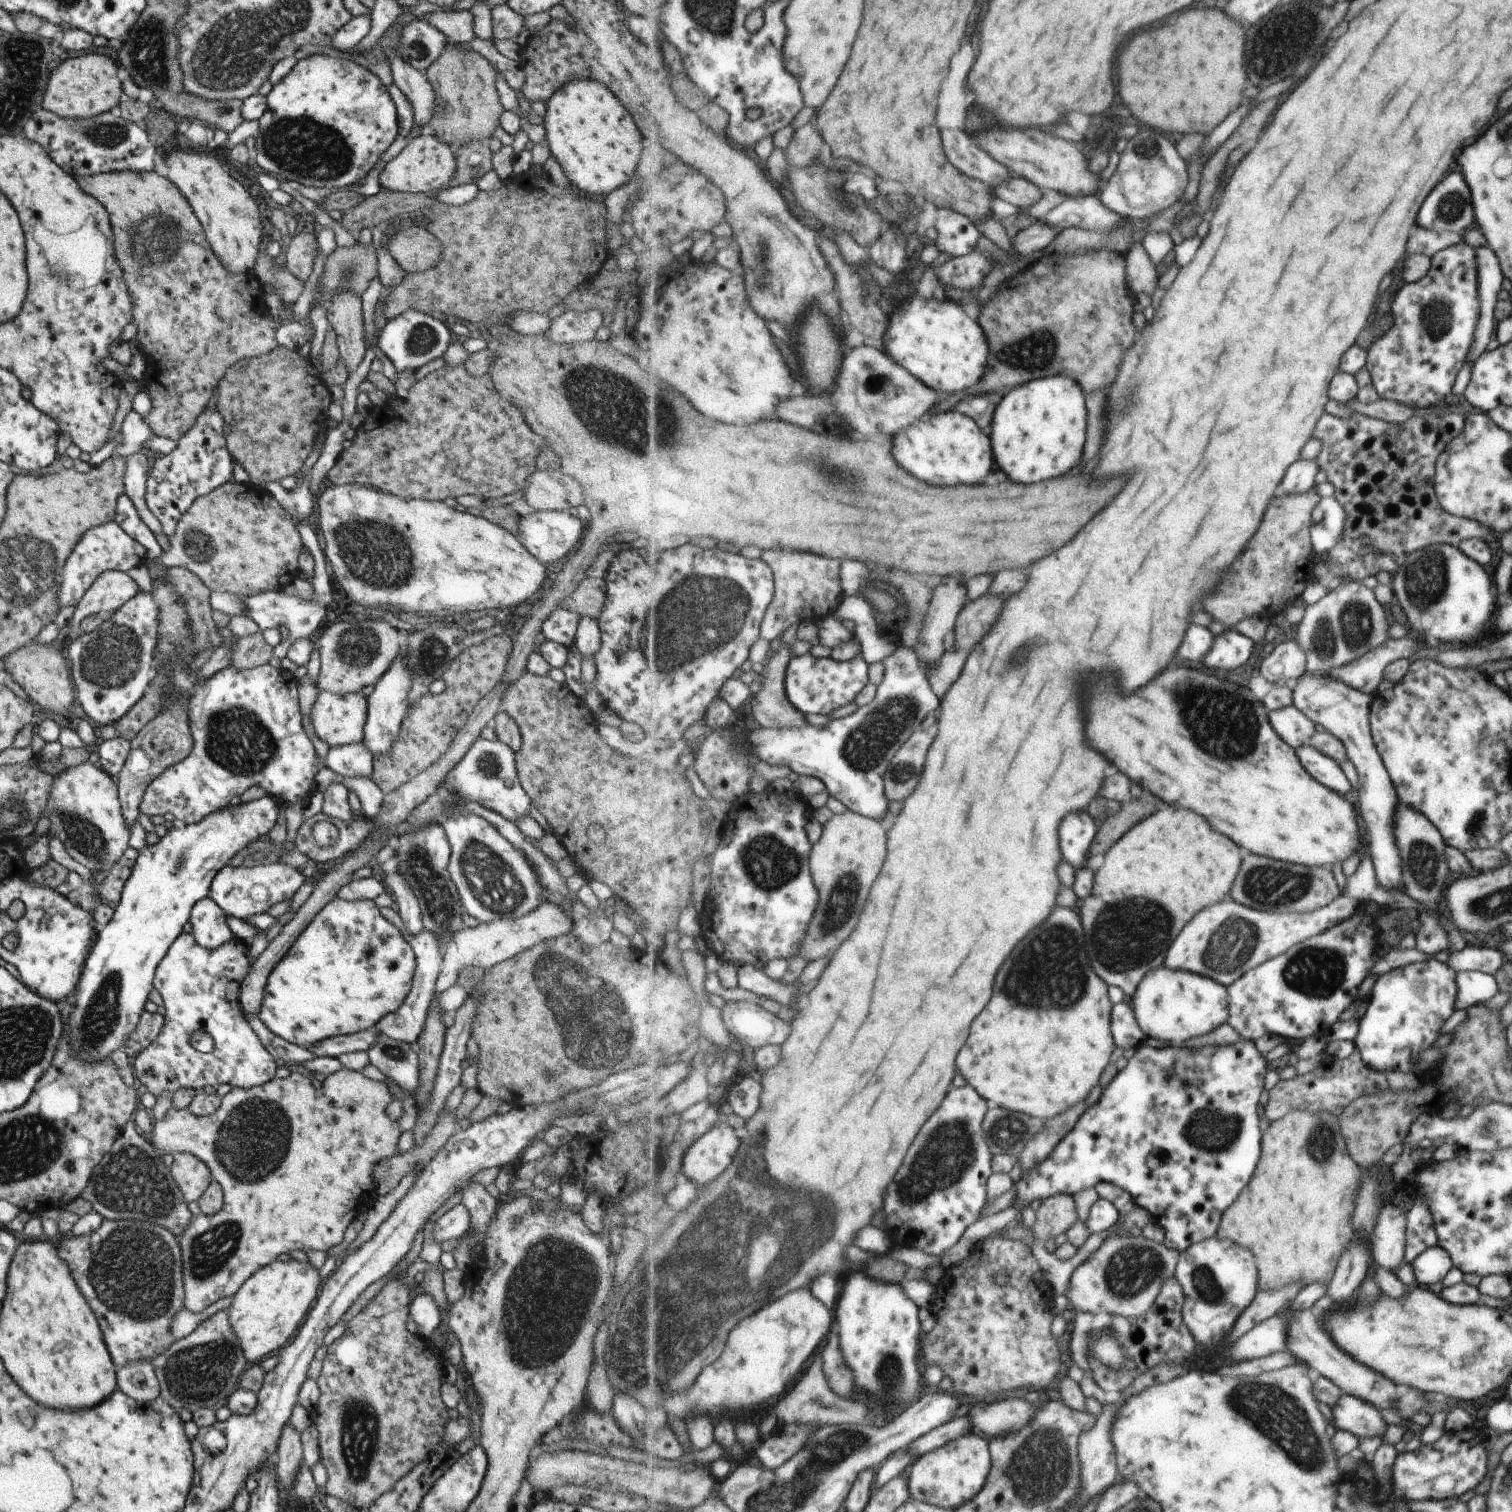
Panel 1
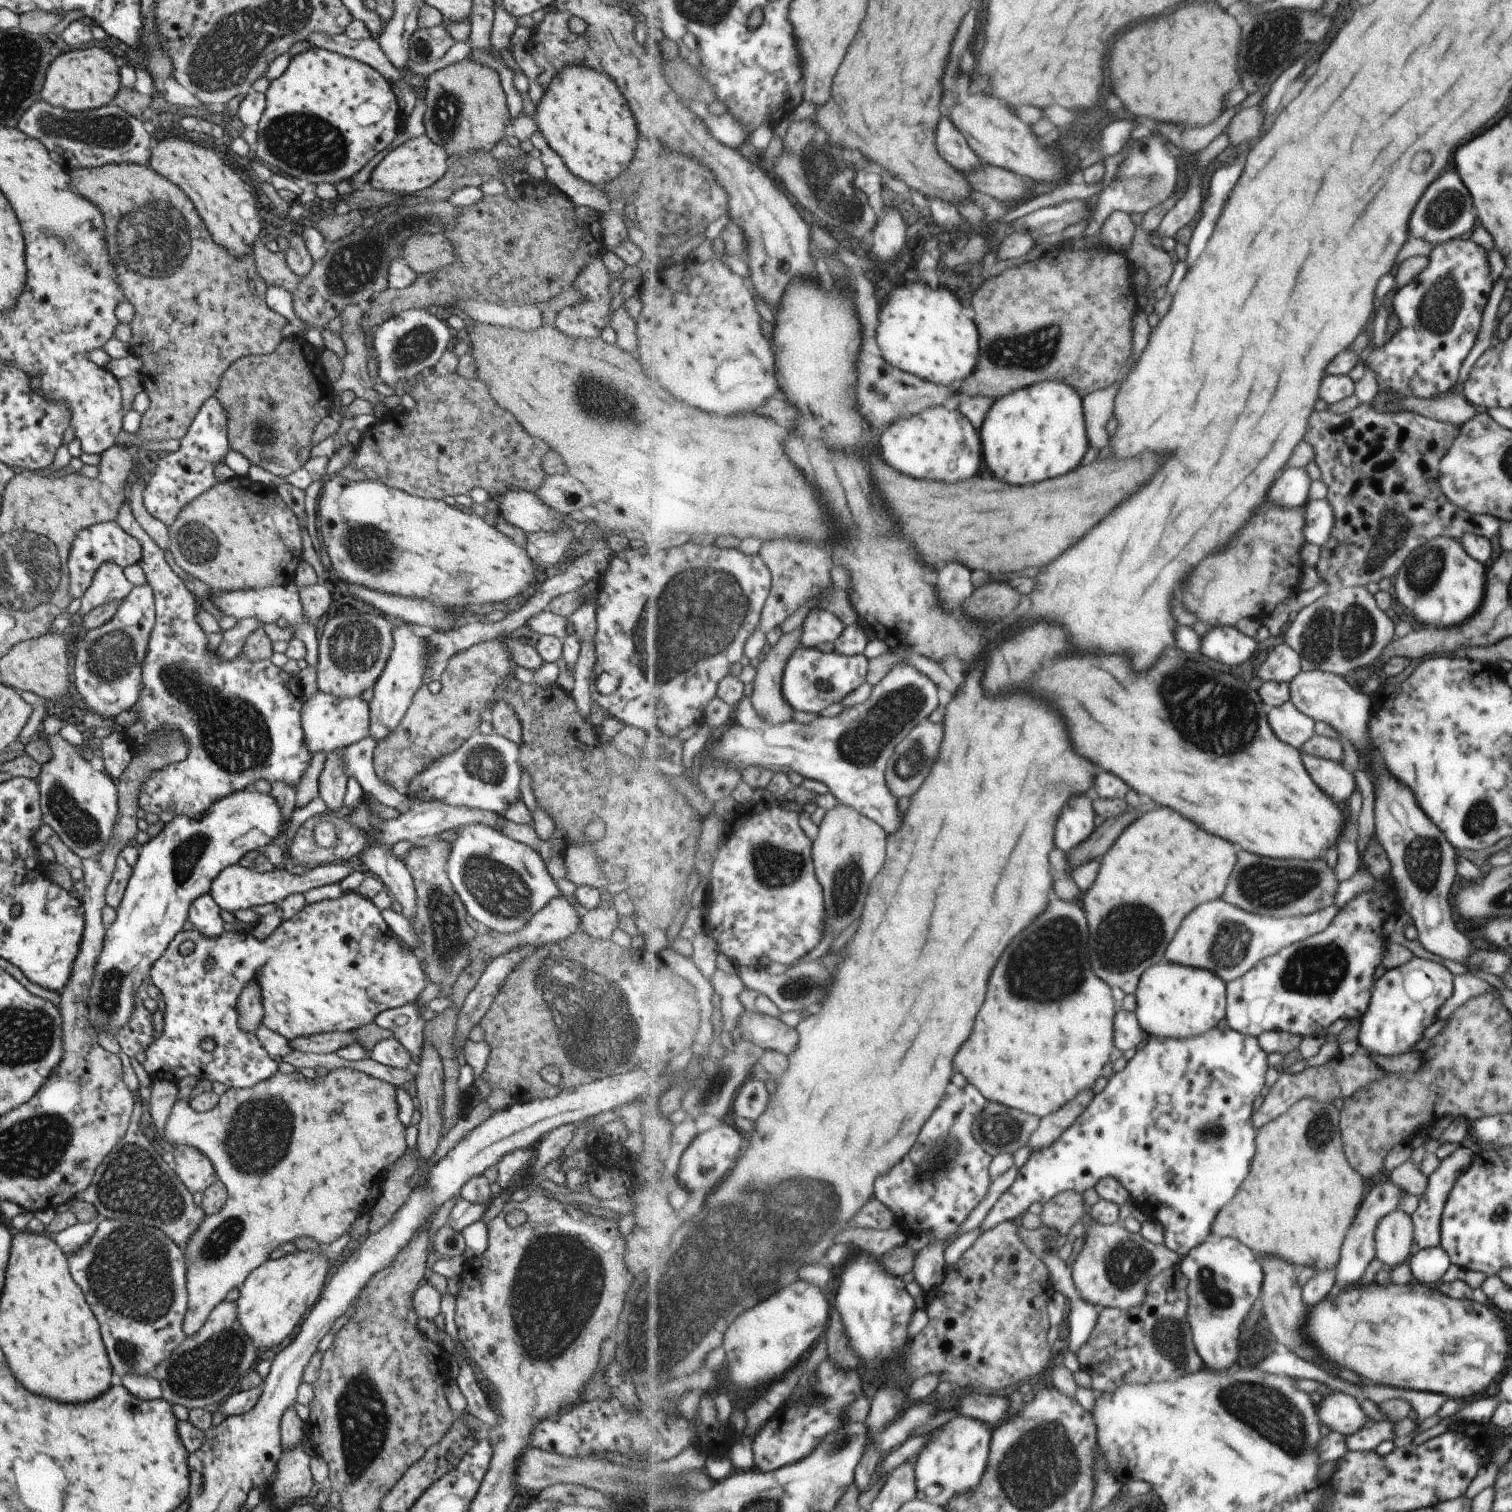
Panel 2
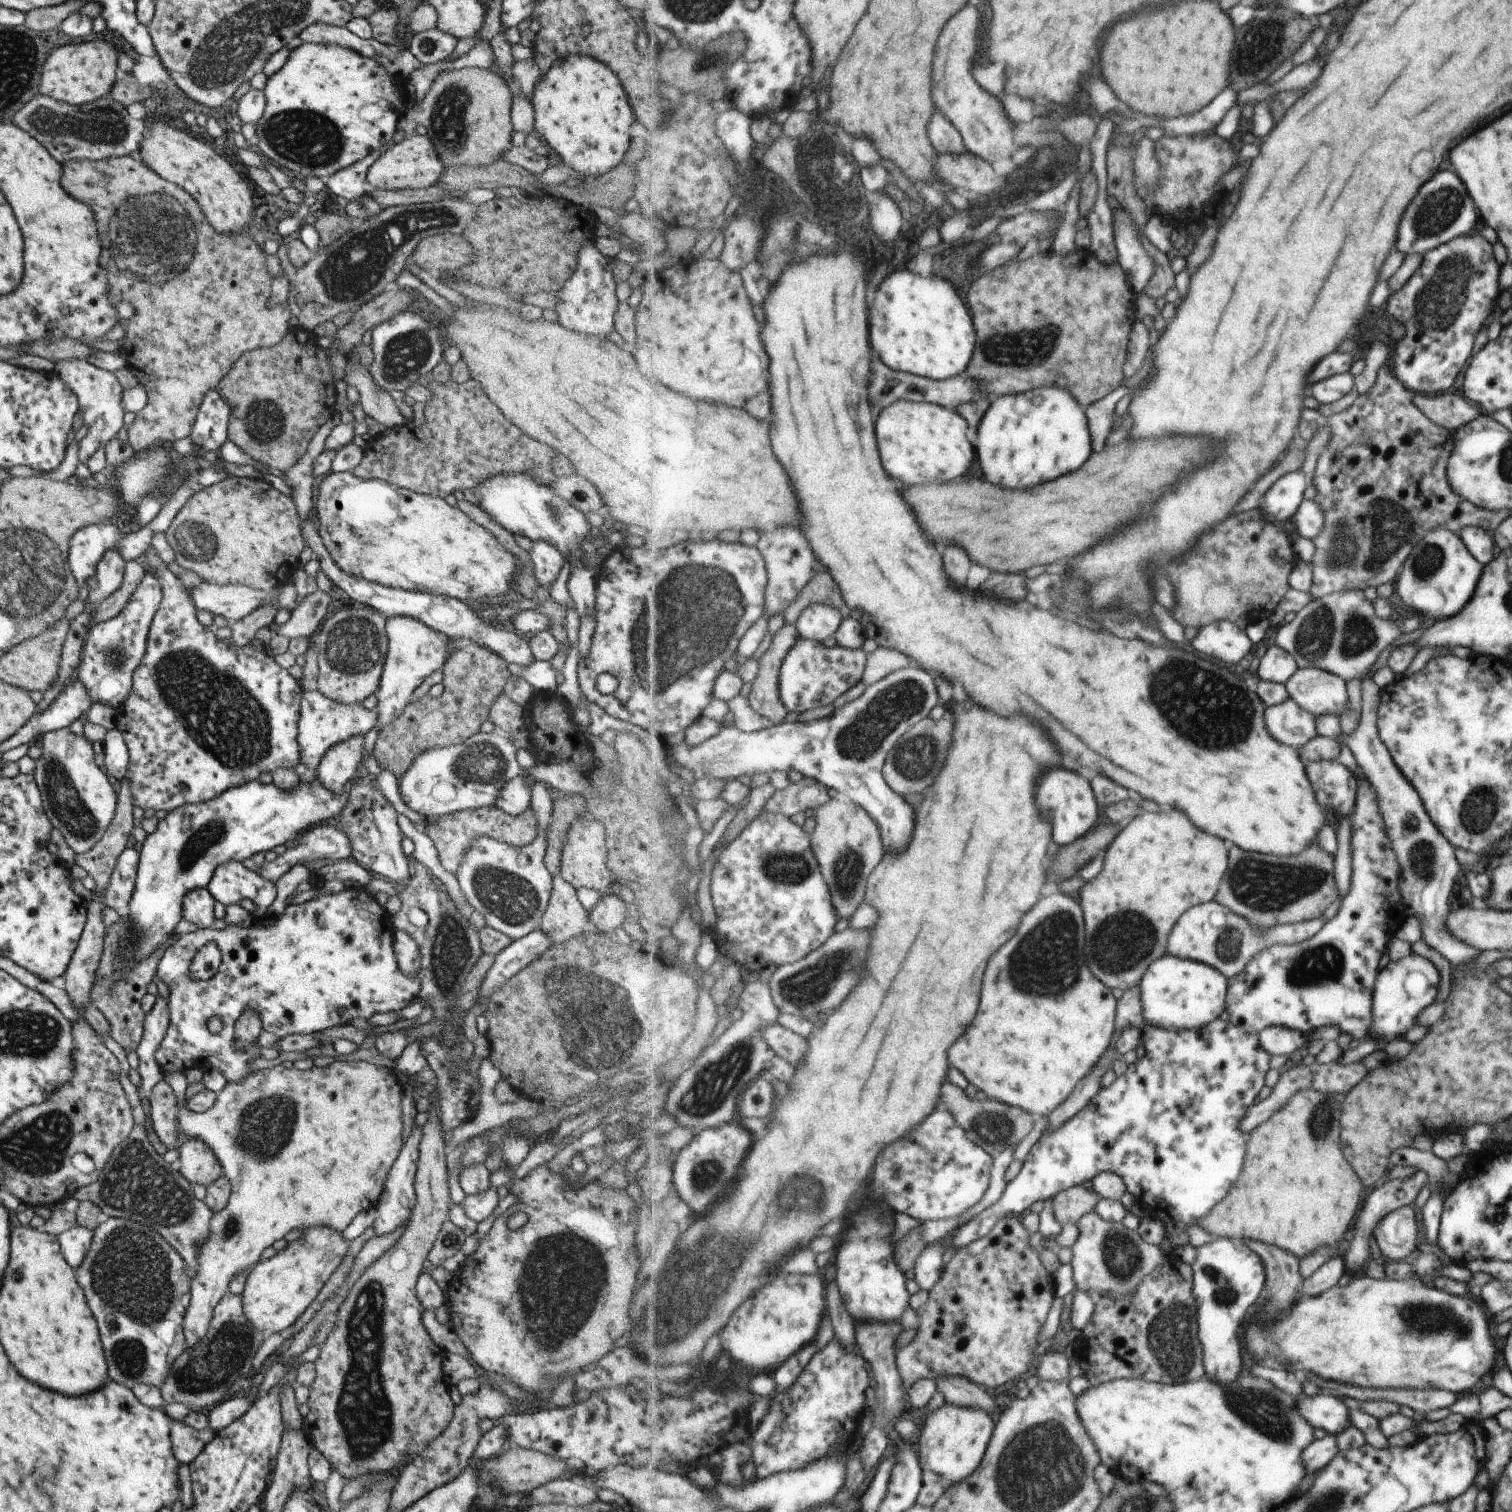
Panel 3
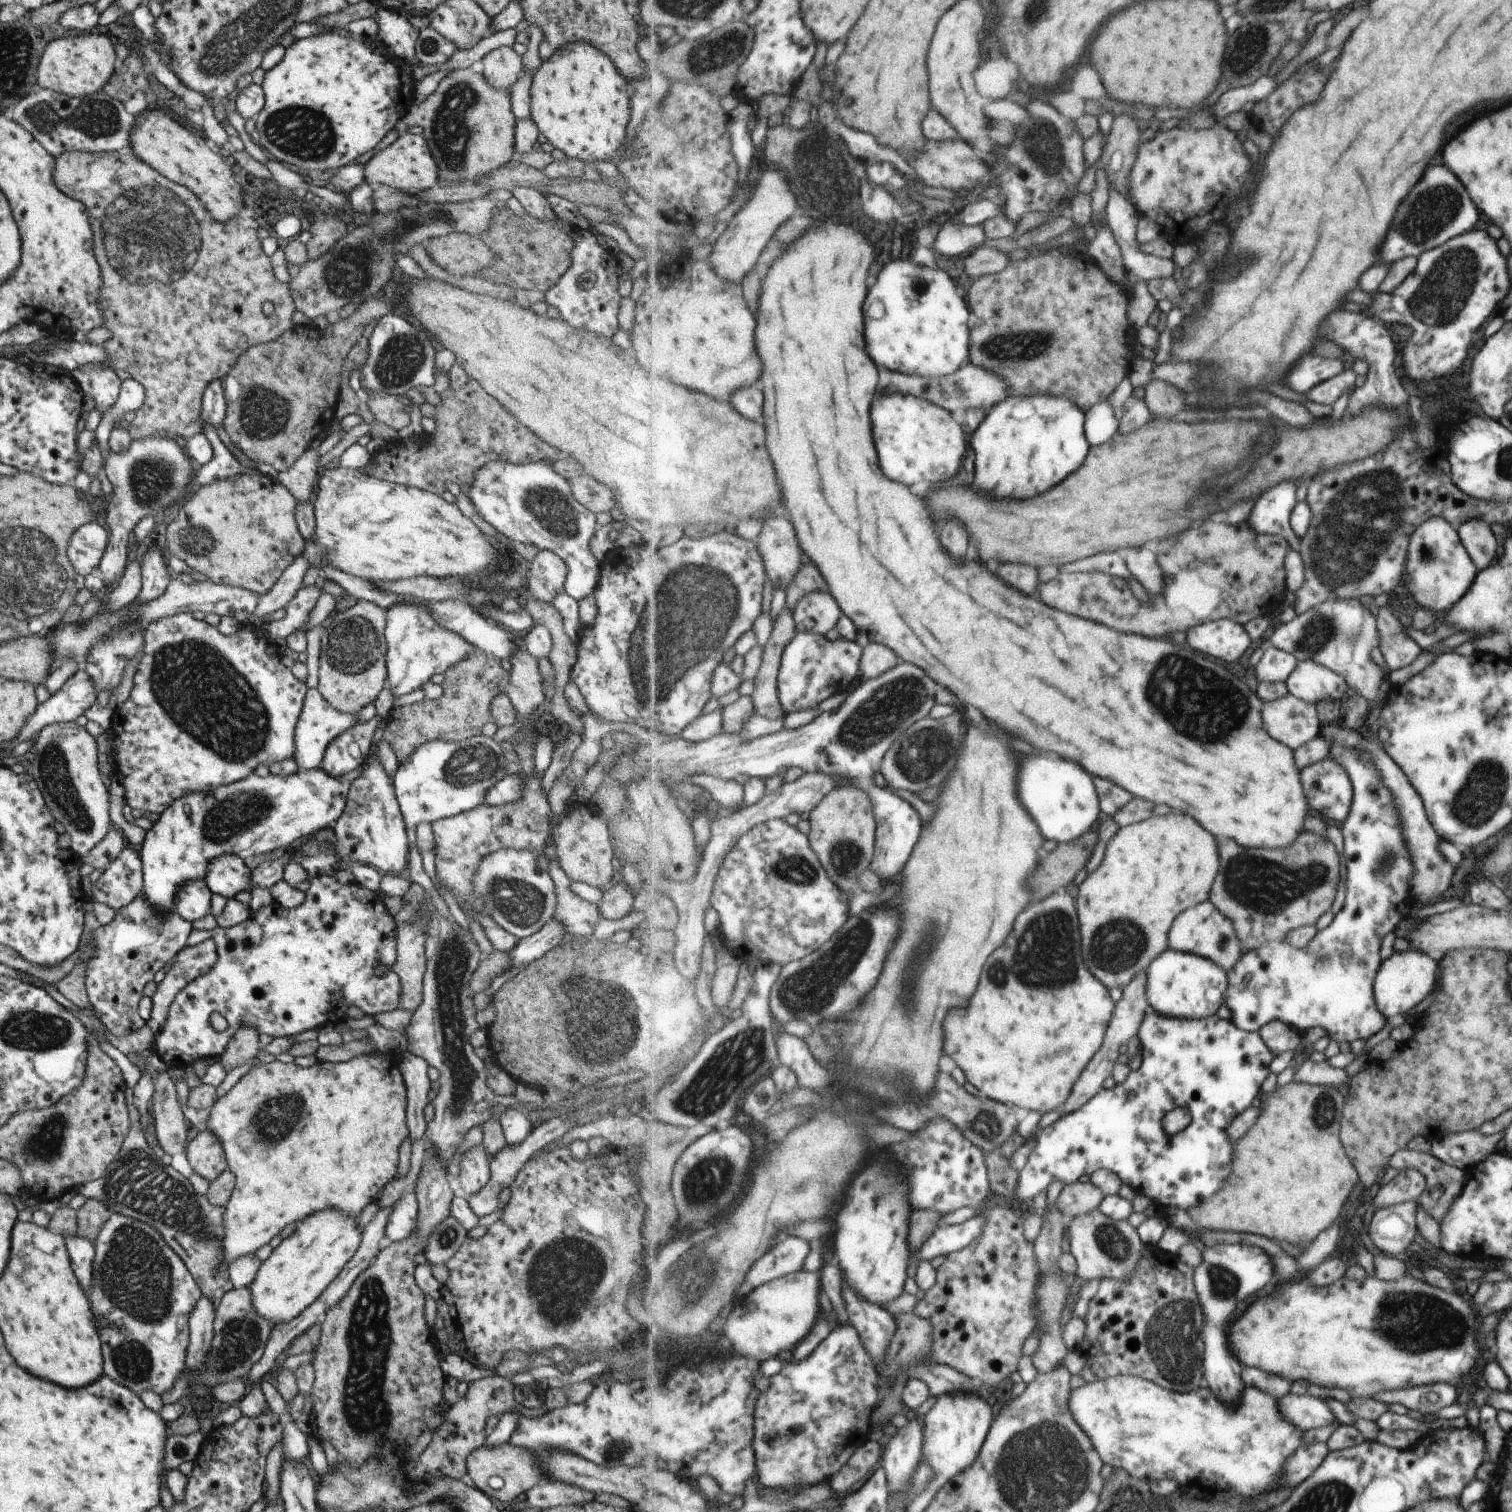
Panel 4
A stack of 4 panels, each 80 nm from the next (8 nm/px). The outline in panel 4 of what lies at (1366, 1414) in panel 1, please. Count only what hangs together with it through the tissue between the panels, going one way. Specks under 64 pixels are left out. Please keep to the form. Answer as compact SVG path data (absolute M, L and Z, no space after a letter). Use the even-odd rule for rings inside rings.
M1286 1394L1281 1397L1278 1411L1303 1432L1319 1426L1327 1426L1334 1416L1323 1399L1308 1395Z

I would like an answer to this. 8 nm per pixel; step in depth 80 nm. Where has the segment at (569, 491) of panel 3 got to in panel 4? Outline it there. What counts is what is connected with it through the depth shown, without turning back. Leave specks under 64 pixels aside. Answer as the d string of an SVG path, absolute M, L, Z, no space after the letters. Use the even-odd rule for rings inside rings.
M582 474L570 481L573 498L594 515L598 512L615 510L617 504L612 490L597 482L587 474Z

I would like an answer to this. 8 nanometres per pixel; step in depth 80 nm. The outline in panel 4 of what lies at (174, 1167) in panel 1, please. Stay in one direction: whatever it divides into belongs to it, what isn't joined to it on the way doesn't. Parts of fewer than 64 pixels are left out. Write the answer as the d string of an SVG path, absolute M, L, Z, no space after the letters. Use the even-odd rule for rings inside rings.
M199 1129L195 1136L187 1141L185 1154L192 1172L212 1181L227 1169L226 1158L219 1139L209 1129Z

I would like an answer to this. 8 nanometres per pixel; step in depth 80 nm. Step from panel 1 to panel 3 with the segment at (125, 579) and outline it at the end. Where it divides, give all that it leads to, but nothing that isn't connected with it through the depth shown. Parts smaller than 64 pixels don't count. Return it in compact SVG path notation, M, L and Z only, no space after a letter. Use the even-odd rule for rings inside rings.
M107 549L103 556L97 561L94 572L97 586L87 590L89 603L99 604L106 596L109 596L122 581L124 573L124 560L115 549Z

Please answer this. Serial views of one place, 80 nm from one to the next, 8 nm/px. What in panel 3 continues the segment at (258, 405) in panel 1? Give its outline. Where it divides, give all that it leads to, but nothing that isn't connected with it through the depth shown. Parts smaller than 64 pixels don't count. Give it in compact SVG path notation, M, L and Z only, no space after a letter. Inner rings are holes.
M290 328L276 345L244 352L216 384L216 391L230 408L226 438L247 454L247 458L279 472L295 464L317 429L333 415L334 384L337 380L334 380L329 362L332 345L328 349L322 348L317 337L314 331Z

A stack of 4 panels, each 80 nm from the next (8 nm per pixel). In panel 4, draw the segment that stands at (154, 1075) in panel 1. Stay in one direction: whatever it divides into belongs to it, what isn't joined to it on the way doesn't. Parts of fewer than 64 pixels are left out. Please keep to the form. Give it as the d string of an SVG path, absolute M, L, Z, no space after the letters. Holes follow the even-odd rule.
M325 827L313 833L310 837L301 840L299 843L293 845L287 852L287 861L293 860L299 863L299 866L305 870L307 876L307 888L304 892L304 900L300 905L292 908L284 908L283 906L271 901L269 904L258 908L256 911L250 913L243 922L230 926L229 928L221 928L219 925L211 930L195 930L193 929L186 940L186 945L194 945L202 943L203 941L211 941L216 948L216 961L211 965L209 970L206 970L200 976L197 976L191 982L187 983L171 1001L167 1009L166 1019L161 1027L161 1030L154 1038L153 1050L155 1054L163 1061L166 1068L170 1067L183 1068L184 1064L193 1064L196 1060L203 1058L219 1057L224 1048L228 1044L228 1040L233 1037L234 1032L240 1027L252 1027L255 1032L259 1034L267 1034L271 1038L275 1037L289 1037L290 1035L299 1034L309 1029L319 1029L324 1025L334 1025L347 1018L345 1010L349 1006L354 1006L359 1010L360 1015L369 1016L379 1014L380 1012L387 1012L388 1010L395 1010L398 1008L398 996L400 991L400 984L398 975L393 971L393 964L396 961L396 922L394 918L389 915L385 906L381 902L376 892L371 892L368 889L359 887L356 882L351 881L349 884L340 884L335 877L335 872L339 870L339 860L334 851L334 830L332 827ZM380 957L380 962L385 966L385 972L382 976L376 976L373 971L373 964L377 962ZM211 1012L219 1012L227 1022L227 1027L220 1032L215 1031L209 1023L209 1014Z

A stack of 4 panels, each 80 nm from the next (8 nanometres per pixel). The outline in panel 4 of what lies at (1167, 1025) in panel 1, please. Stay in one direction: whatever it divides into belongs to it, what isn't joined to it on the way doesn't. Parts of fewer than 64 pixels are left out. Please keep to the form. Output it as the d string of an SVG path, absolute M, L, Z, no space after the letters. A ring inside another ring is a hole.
M1171 948L1148 968L1147 996L1150 1009L1173 1018L1204 1019L1217 1014L1227 996L1227 970L1212 958Z

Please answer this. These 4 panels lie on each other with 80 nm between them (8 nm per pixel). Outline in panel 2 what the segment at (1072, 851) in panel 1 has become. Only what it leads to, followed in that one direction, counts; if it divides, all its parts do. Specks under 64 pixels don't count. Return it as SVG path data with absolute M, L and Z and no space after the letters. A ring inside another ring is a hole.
M1087 794L1071 798L1063 808L1057 826L1057 846L1061 850L1073 850L1085 842L1095 830L1095 810Z

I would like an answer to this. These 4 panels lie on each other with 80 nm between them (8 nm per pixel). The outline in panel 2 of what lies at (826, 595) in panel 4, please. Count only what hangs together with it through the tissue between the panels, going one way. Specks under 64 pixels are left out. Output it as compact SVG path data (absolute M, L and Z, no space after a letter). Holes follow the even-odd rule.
M817 608L806 618L801 634L801 645L813 648L827 642L837 642L845 626L833 612Z

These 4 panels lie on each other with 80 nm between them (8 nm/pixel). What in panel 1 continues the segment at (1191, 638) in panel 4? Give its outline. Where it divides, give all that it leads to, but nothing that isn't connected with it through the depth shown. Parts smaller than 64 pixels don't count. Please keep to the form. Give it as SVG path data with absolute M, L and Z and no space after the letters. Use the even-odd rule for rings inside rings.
M1228 630L1225 634L1217 635L1211 652L1205 657L1209 668L1221 670L1236 670L1249 662L1253 656L1256 643L1243 636L1237 630Z

